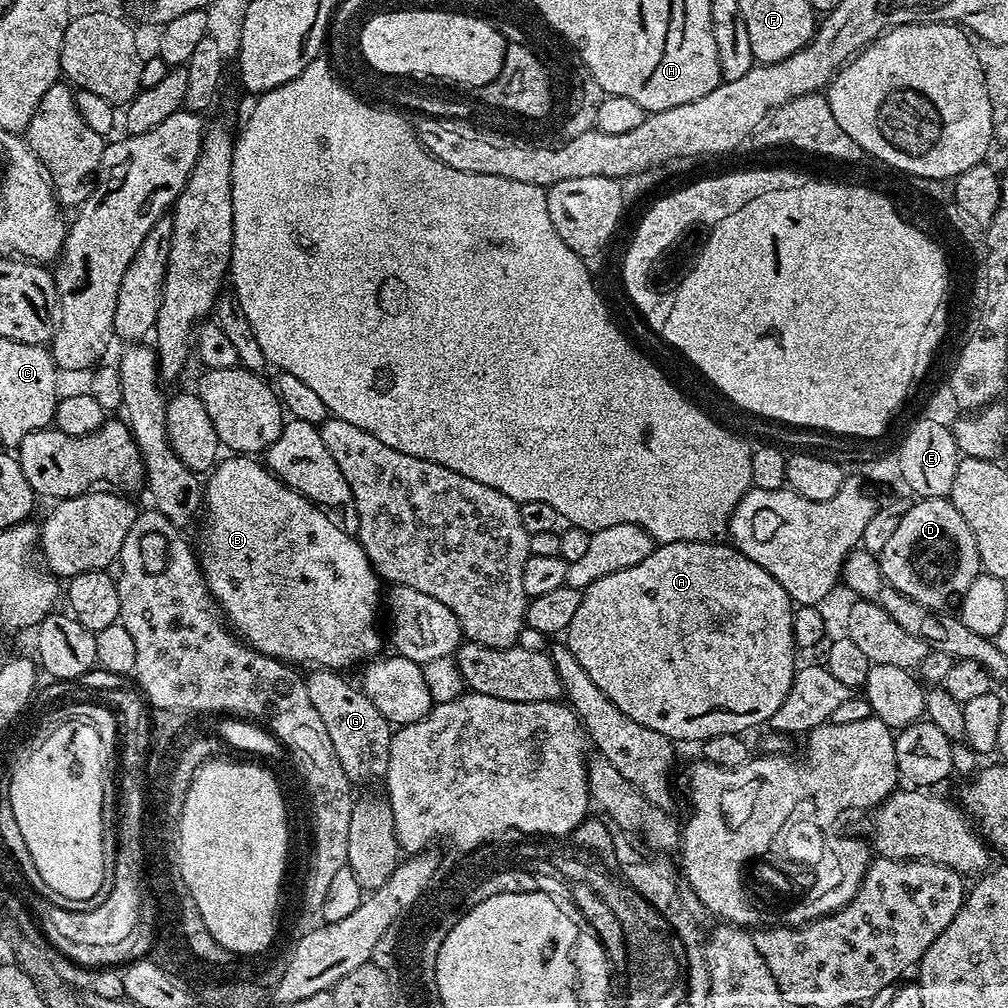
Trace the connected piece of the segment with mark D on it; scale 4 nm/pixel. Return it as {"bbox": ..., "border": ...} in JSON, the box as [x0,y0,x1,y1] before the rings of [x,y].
{"bbox":[879,498,980,612],"border":[[[920,498],[915,502],[909,503],[902,522],[879,552],[880,569],[894,590],[934,612],[943,612],[960,601],[970,582],[980,575],[978,546],[951,499]]]}

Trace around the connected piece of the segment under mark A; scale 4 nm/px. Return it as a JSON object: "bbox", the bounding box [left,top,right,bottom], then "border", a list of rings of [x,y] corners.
{"bbox":[566,540,798,742],"border":[[[695,540],[694,542],[674,542],[657,546],[650,558],[642,558],[638,566],[626,566],[626,570],[618,570],[614,574],[606,574],[606,578],[598,578],[580,593],[578,611],[570,622],[566,633],[568,648],[578,658],[582,670],[626,714],[626,718],[634,718],[634,722],[642,722],[642,726],[650,726],[650,730],[658,730],[658,734],[668,737],[673,742],[679,740],[696,740],[703,742],[718,734],[744,734],[747,728],[756,728],[759,724],[767,725],[771,721],[774,710],[782,706],[786,694],[790,694],[792,679],[796,676],[798,649],[792,633],[792,613],[794,605],[791,598],[778,586],[778,582],[758,562],[750,562],[746,554],[728,542]]]}

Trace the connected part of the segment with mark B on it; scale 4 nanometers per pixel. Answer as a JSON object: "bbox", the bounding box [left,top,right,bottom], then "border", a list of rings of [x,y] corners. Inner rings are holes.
{"bbox":[198,454,382,670],"border":[[[228,454],[223,457],[217,463],[216,467],[212,469],[211,472],[207,473],[206,476],[206,487],[203,489],[203,516],[204,518],[204,529],[200,532],[200,548],[198,544],[198,561],[200,563],[200,570],[204,573],[204,581],[208,584],[208,589],[210,590],[210,594],[213,598],[216,599],[217,605],[222,613],[223,619],[226,621],[229,629],[243,643],[247,644],[248,647],[253,648],[255,652],[261,652],[263,656],[269,656],[270,658],[274,658],[275,660],[282,660],[285,664],[289,666],[301,666],[300,664],[312,664],[308,666],[319,666],[321,668],[328,668],[331,670],[345,670],[344,668],[348,668],[351,664],[359,665],[361,662],[367,661],[369,658],[375,657],[377,653],[381,651],[380,648],[380,632],[376,629],[376,607],[381,607],[382,604],[382,592],[380,596],[380,587],[382,587],[382,581],[379,576],[376,575],[376,572],[372,568],[372,563],[366,558],[366,554],[364,553],[364,548],[361,546],[359,539],[351,532],[344,532],[338,527],[331,516],[328,513],[324,512],[317,506],[314,502],[310,502],[307,498],[305,498],[302,494],[298,494],[291,488],[290,486],[286,486],[283,482],[278,479],[275,474],[268,471],[267,467],[263,463],[260,464],[259,459],[253,458],[248,454]]]}

